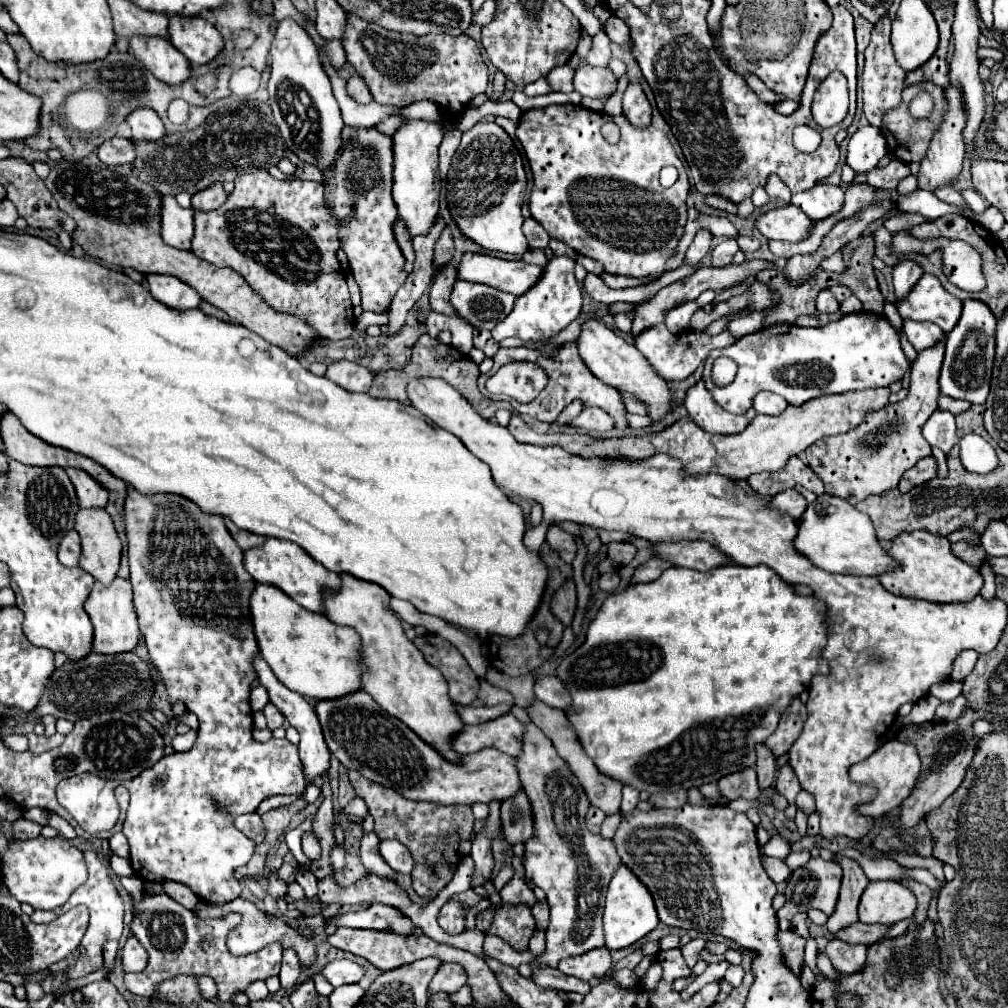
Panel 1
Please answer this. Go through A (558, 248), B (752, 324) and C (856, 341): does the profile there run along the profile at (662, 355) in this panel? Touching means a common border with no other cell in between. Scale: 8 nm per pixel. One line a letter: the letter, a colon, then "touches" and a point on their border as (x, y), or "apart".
A: apart
B: touches (733, 334)
C: touches (719, 348)

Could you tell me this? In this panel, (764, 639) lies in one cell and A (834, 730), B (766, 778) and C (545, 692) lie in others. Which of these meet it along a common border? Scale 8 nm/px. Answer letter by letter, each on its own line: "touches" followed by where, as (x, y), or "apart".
A: touches (826, 642)
B: touches (757, 753)
C: touches (566, 689)

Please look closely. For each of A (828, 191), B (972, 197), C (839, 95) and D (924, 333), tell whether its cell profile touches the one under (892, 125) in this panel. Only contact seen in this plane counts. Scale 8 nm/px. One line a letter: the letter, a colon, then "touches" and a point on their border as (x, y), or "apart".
A: apart
B: apart
C: apart
D: apart

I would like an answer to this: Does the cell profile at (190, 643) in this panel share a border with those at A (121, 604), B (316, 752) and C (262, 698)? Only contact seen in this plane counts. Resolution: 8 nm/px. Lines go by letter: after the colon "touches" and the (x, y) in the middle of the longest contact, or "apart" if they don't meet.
A: touches (134, 607)
B: touches (300, 764)
C: touches (249, 701)

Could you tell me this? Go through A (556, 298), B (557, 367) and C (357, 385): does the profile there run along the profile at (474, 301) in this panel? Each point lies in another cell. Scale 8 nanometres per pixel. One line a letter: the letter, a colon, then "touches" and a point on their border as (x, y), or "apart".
A: touches (506, 316)
B: apart
C: apart

